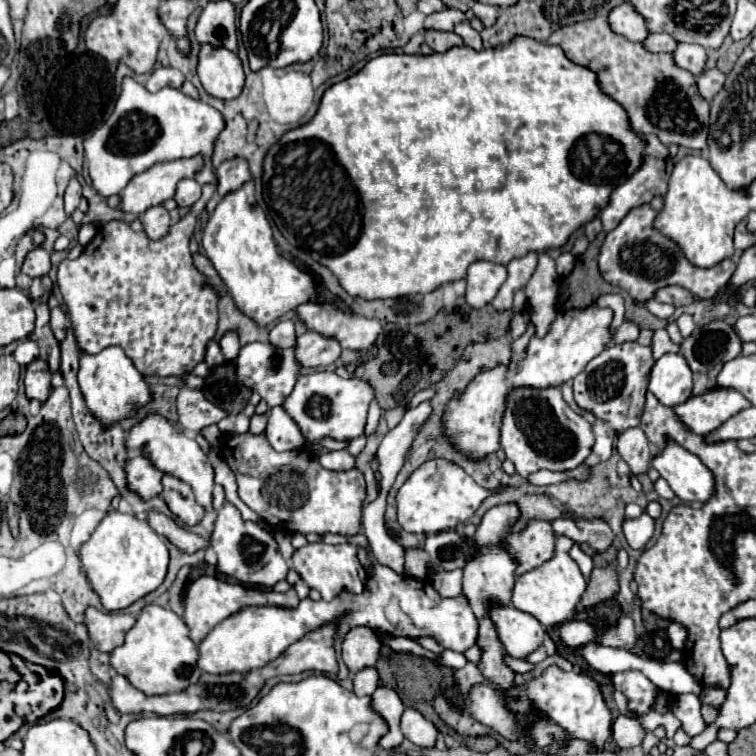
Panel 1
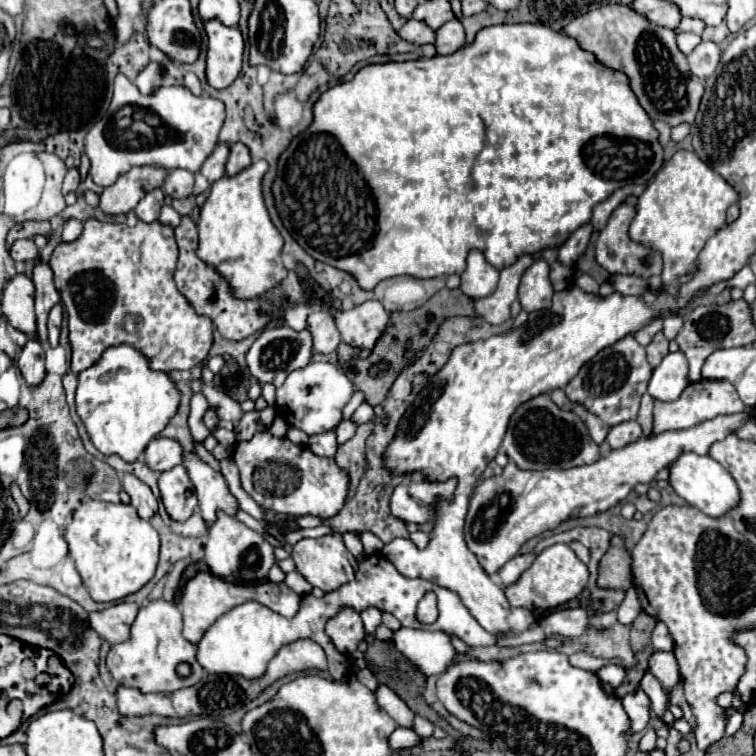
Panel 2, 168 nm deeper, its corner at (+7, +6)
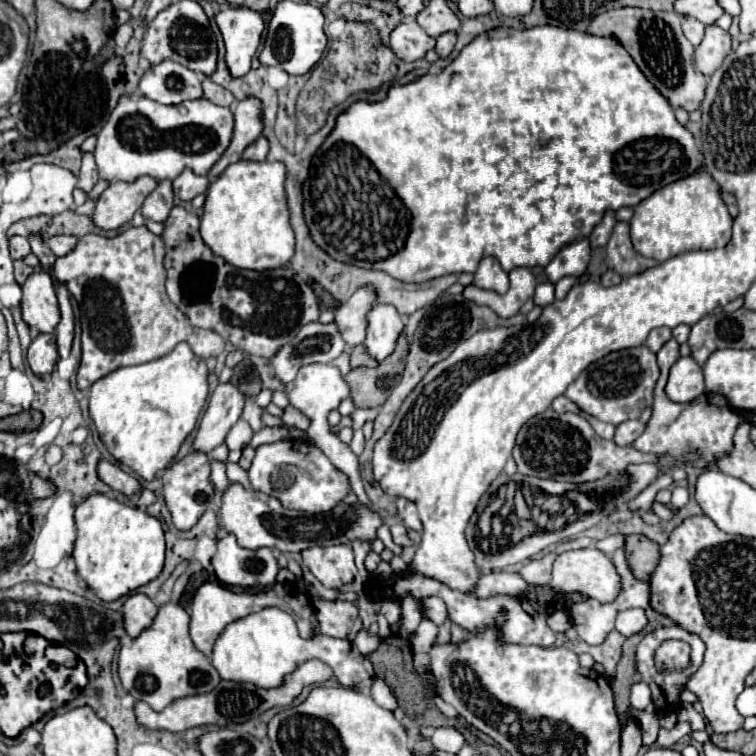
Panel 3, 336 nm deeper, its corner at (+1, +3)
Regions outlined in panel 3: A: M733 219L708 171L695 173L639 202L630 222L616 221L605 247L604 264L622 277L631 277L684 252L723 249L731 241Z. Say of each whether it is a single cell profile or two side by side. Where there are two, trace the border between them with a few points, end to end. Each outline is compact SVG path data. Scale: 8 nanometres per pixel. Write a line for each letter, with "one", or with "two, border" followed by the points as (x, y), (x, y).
A: two, border (629, 222), (629, 237), (633, 249), (641, 255), (652, 257), (657, 262)

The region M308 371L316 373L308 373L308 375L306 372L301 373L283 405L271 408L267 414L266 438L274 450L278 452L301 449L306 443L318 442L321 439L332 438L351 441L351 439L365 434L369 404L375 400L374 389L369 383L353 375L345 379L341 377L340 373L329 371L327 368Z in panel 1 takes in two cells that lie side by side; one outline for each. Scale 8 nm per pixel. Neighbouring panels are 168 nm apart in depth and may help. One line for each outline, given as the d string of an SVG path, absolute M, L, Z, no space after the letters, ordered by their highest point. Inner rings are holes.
M327 368L308 371L315 371L316 373L308 373L308 375L306 375L306 372L301 373L294 388L292 388L292 392L281 405L298 425L304 439L308 443L318 442L326 438L351 441L351 439L365 434L369 404L371 404L372 400L375 400L374 389L369 383L353 375L345 379L341 377L340 373L329 371Z
M284 407L271 408L267 417L265 434L274 450L278 452L292 451L304 448L304 445L308 443Z

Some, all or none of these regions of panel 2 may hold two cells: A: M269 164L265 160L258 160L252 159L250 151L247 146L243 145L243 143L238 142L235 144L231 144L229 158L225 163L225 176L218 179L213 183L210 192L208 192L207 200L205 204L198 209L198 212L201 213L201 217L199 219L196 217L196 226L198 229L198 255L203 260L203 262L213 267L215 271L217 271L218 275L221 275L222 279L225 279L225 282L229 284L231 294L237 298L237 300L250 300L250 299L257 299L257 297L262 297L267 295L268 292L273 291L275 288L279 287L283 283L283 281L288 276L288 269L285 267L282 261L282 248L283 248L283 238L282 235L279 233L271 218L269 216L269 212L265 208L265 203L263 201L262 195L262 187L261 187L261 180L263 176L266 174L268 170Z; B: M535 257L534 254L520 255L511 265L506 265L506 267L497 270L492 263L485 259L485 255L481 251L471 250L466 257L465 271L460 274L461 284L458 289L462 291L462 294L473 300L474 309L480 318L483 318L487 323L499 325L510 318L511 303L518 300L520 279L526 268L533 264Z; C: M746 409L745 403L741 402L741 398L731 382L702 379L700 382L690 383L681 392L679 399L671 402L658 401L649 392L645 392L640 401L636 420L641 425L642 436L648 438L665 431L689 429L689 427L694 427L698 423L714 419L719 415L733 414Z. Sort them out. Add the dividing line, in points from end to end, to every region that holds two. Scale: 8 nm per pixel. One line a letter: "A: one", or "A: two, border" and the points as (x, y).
A: two, border (254, 160), (249, 166), (235, 174), (225, 174)
B: two, border (500, 270), (496, 287), (486, 296), (473, 300)
C: two, border (656, 400), (653, 403), (652, 411), (653, 426), (651, 432), (653, 435)

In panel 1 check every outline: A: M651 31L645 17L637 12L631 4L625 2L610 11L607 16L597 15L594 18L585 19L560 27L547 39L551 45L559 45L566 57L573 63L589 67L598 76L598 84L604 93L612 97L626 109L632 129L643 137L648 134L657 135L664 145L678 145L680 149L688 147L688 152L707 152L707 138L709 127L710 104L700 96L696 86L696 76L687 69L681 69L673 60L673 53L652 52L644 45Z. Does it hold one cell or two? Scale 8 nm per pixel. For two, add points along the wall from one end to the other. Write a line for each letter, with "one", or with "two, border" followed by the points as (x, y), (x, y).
A: two, border (607, 15), (608, 24), (613, 32), (618, 32), (630, 40), (642, 42)

